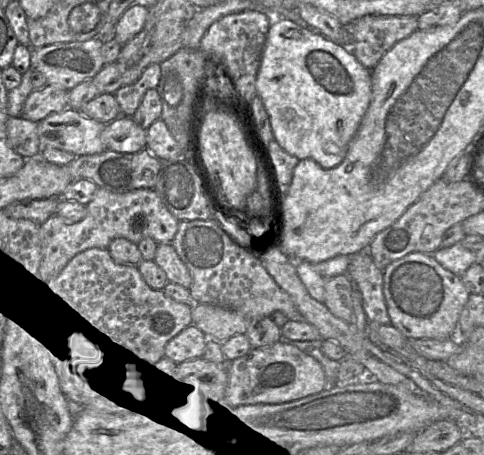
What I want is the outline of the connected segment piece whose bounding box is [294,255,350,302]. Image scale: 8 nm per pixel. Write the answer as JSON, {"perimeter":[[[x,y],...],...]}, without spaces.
{"perimeter":[[[339,255],[320,263],[311,263],[303,260],[294,260],[297,274],[312,298],[324,302],[325,283],[331,277],[346,274],[349,255]]]}

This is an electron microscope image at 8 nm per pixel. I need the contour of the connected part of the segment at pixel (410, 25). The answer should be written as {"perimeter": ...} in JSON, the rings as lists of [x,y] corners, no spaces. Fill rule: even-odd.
{"perimeter":[[[365,15],[344,27],[352,36],[349,50],[372,70],[396,43],[418,30],[418,16]]]}

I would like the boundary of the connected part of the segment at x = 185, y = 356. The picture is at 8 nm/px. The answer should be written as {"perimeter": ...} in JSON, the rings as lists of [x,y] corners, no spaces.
{"perimeter":[[[195,325],[181,330],[165,345],[165,359],[176,365],[204,356],[207,336]]]}

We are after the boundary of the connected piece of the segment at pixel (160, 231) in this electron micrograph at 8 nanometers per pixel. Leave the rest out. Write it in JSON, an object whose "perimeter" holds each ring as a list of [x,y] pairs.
{"perimeter":[[[98,187],[93,199],[86,205],[87,215],[76,223],[69,223],[57,214],[40,225],[40,239],[46,276],[60,272],[78,253],[90,248],[108,249],[115,238],[126,238],[136,245],[144,238],[152,238],[158,243],[172,243],[180,221],[167,209],[154,189],[137,189],[118,193]]]}

